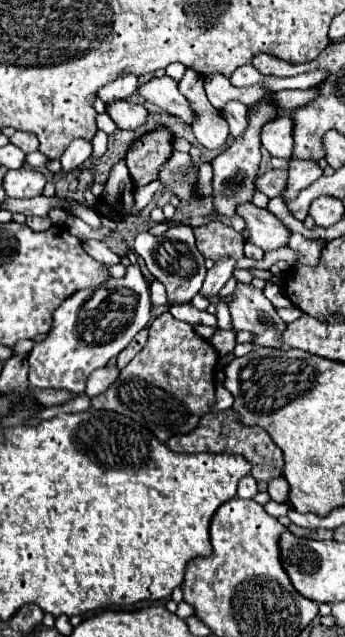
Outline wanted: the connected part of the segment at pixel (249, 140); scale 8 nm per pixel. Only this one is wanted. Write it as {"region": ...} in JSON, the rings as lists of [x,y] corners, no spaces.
{"region":[[[261,99],[259,103],[249,107],[249,127],[247,131],[241,135],[241,139],[235,139],[233,145],[217,155],[211,165],[213,165],[213,207],[219,215],[223,217],[233,217],[237,207],[243,203],[249,203],[255,195],[255,179],[257,179],[257,171],[259,171],[259,163],[261,163],[261,141],[257,139],[261,127],[269,121],[277,117],[277,111],[273,111],[273,103],[269,103],[269,99]]]}

